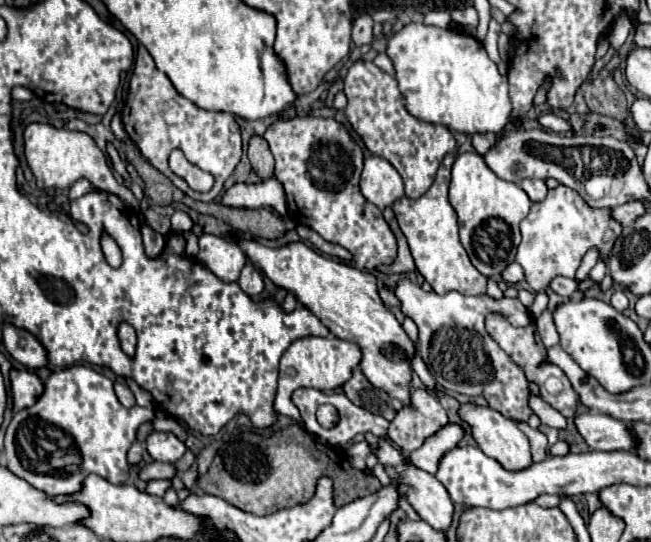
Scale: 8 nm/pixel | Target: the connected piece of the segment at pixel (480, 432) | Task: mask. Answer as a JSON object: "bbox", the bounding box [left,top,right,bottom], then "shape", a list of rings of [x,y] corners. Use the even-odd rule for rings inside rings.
{"bbox":[459,403,531,471],"shape":[[[463,403],[459,407],[459,417],[465,421],[471,429],[473,439],[481,447],[481,451],[493,459],[497,459],[505,469],[517,471],[529,467],[531,461],[531,451],[529,451],[529,439],[527,435],[515,425],[515,421],[503,417],[499,411],[491,409],[489,405],[477,405],[477,403]]]}

